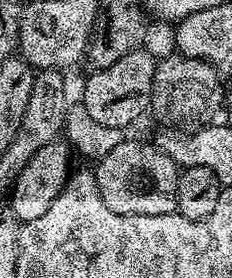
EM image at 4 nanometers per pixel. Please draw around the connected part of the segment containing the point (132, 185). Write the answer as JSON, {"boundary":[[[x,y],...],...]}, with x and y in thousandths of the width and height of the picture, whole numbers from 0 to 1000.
{"boundary":[[[526,504],[448,568],[422,572],[401,622],[435,719],[470,763],[539,777],[711,777],[759,766],[776,601],[681,522]]]}

